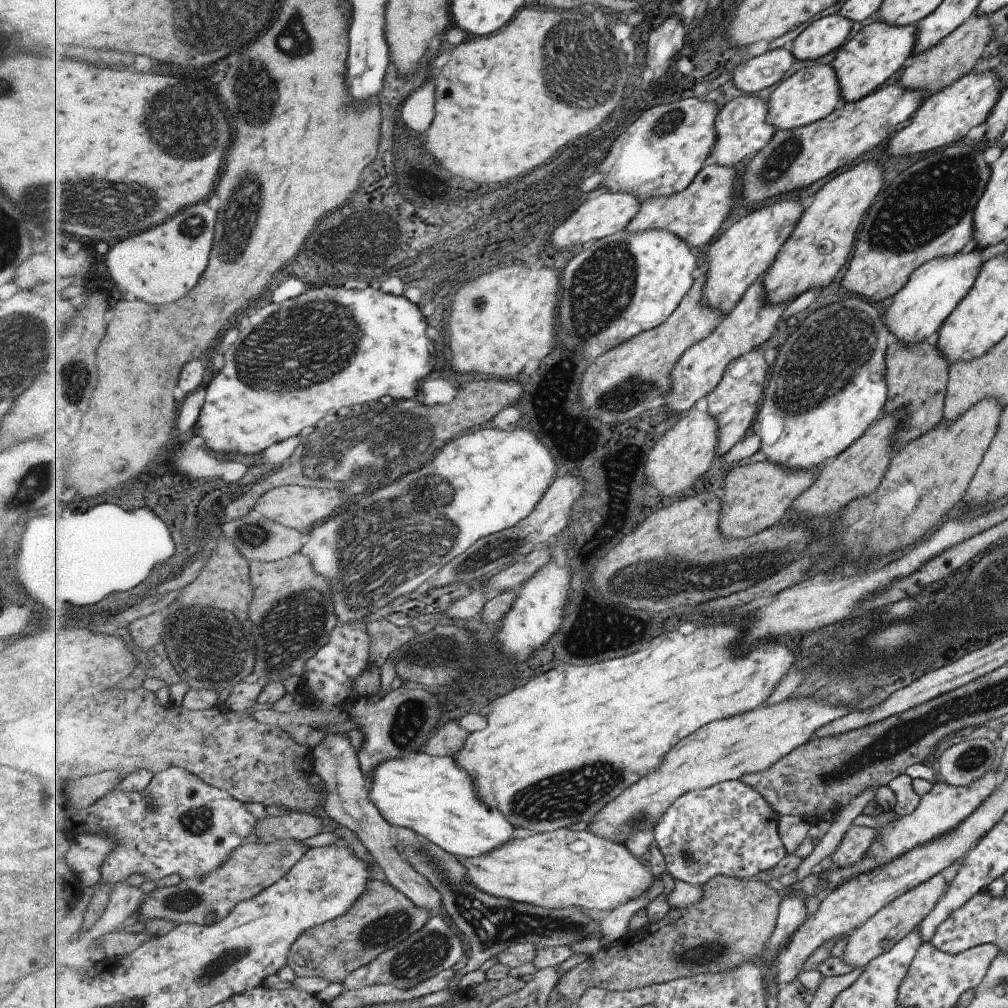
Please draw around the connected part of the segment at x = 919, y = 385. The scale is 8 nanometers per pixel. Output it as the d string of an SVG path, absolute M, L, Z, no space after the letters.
M934 338L915 345L892 340L885 361L885 381L889 390L883 412L888 415L895 411L903 413L897 433L891 440L895 452L899 453L908 443L942 422L950 365L937 349Z

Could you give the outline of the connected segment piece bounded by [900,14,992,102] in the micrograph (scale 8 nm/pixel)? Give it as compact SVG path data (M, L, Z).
M976 14L961 24L954 32L945 36L936 46L922 54L912 54L904 65L900 83L907 89L925 89L922 102L929 96L939 93L954 81L973 72L991 37L991 16L978 17Z

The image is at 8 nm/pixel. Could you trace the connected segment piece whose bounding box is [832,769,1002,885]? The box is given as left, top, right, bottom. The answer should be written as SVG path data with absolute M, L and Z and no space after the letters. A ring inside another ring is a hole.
M990 769L985 772L979 779L974 779L964 786L949 785L947 782L938 780L933 782L931 790L921 796L917 808L908 815L899 816L899 820L885 828L877 828L879 835L874 840L871 849L866 857L860 862L840 869L833 866L832 870L838 870L843 880L843 885L850 879L857 878L858 875L866 871L873 871L873 868L881 867L881 864L889 863L897 859L900 855L906 854L911 848L918 845L929 843L932 839L937 839L947 832L953 831L960 823L963 823L975 810L982 804L990 793L993 793L1002 776L997 769Z

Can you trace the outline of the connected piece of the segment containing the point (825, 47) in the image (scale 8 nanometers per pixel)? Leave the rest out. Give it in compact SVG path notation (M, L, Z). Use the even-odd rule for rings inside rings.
M838 13L812 23L791 45L797 60L818 60L840 48L852 32L852 21Z

